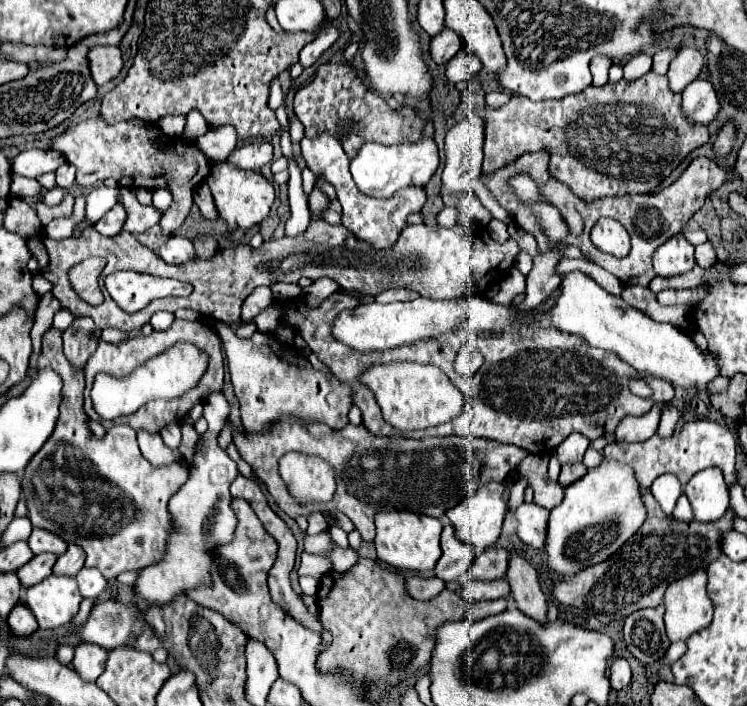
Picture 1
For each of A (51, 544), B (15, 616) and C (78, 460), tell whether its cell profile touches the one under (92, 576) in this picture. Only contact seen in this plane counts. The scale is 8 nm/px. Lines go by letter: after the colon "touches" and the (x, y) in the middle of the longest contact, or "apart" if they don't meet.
A: apart
B: apart
C: touches (98, 570)

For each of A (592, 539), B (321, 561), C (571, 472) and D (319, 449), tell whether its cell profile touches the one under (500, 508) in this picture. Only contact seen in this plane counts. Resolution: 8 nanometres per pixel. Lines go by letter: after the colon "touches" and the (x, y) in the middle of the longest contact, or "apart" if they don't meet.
A: apart
B: apart
C: apart
D: touches (494, 480)

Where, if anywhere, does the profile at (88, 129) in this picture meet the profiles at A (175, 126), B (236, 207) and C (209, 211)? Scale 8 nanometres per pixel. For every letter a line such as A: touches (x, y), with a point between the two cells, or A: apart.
A: touches (164, 132)
B: touches (210, 172)
C: touches (194, 189)

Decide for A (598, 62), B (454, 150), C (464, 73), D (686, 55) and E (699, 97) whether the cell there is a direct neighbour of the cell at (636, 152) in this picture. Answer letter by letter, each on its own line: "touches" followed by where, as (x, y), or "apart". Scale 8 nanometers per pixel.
A: touches (599, 86)
B: touches (483, 139)
C: apart
D: touches (669, 85)
E: touches (686, 119)

